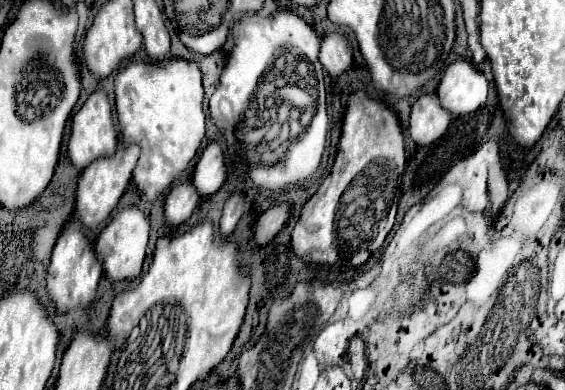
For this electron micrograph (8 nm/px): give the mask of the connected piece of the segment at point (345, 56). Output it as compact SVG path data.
M330 33L322 39L320 47L320 63L330 73L332 79L338 79L352 65L352 49L348 45L346 35Z

